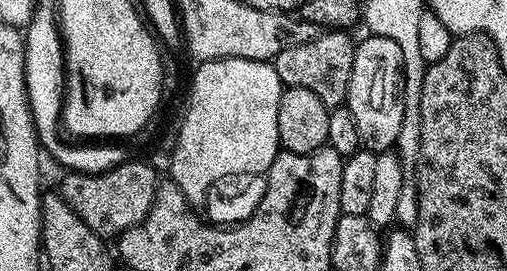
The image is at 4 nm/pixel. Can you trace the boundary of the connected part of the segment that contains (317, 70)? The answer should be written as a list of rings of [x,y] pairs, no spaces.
[[[323,31],[313,39],[285,47],[273,58],[279,80],[287,87],[305,87],[328,107],[346,102],[356,42],[347,31]]]

